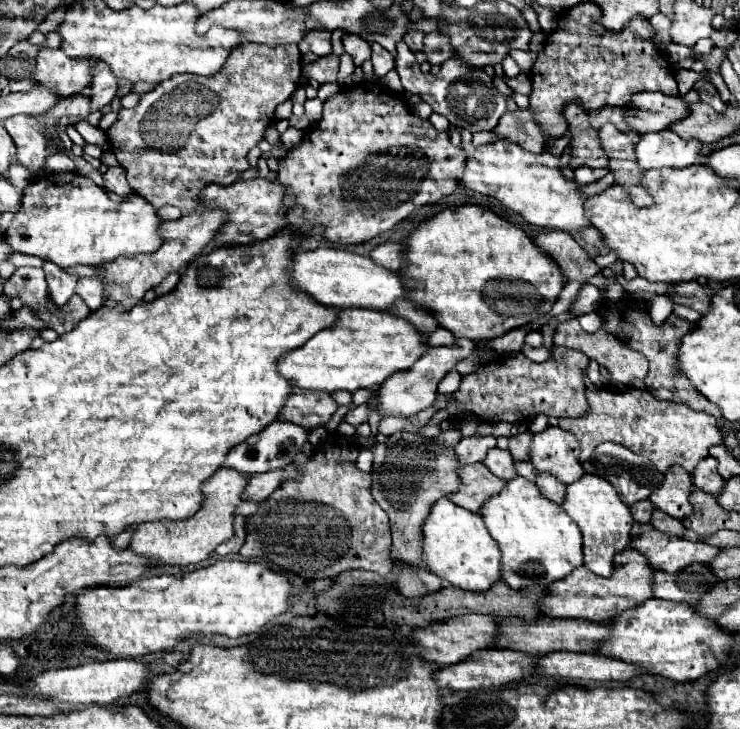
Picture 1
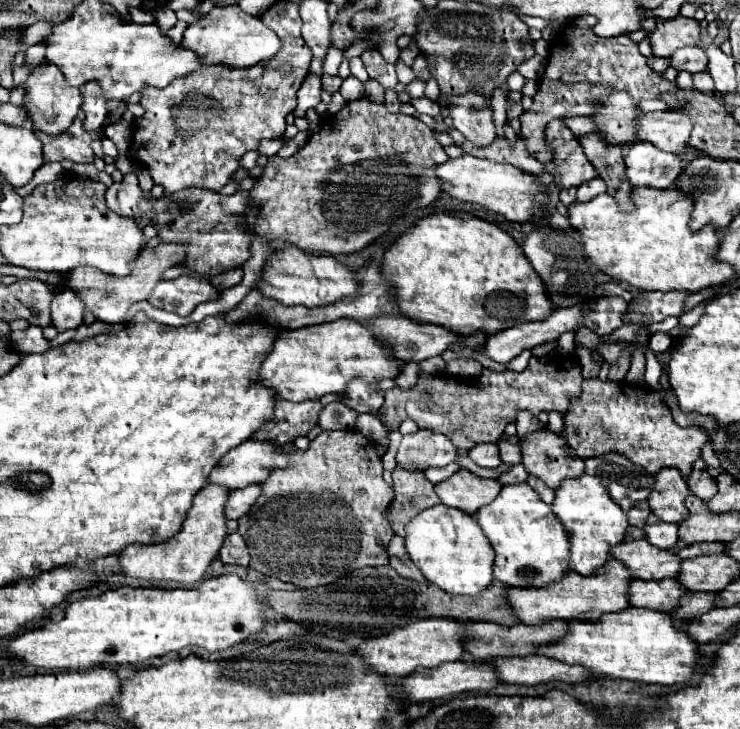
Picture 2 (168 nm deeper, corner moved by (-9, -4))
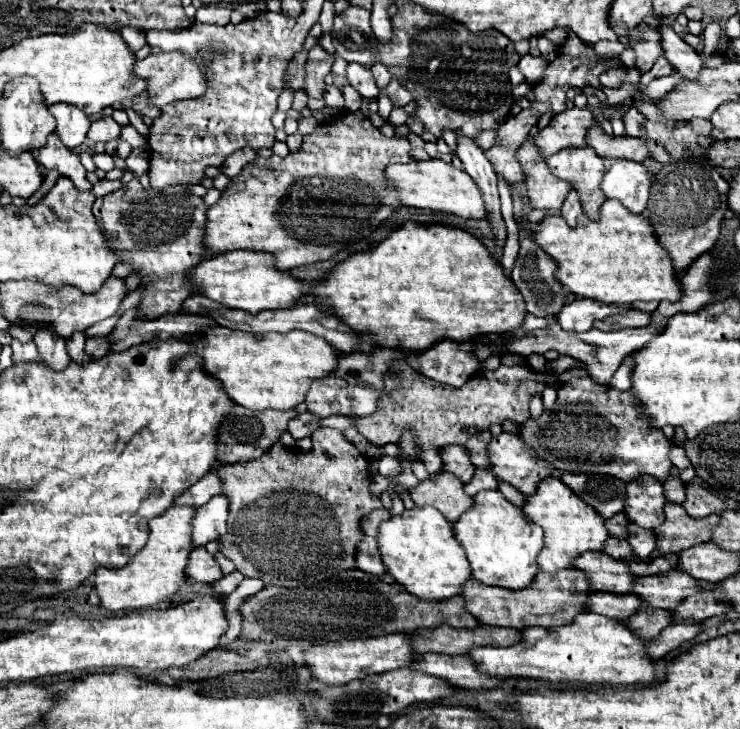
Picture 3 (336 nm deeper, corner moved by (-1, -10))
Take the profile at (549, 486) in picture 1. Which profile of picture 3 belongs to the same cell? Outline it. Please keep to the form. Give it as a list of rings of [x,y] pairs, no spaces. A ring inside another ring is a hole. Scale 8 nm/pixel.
[[[502,482],[502,484],[500,484],[500,492],[502,492],[502,494],[504,494],[512,504],[516,504],[516,506],[526,504],[526,496],[524,496],[522,492],[518,492],[514,486],[506,484],[506,482]]]

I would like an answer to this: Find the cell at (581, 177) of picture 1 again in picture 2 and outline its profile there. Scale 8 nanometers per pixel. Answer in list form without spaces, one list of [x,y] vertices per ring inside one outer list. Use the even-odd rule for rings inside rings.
[[[600,178],[588,180],[582,186],[578,186],[578,194],[576,194],[576,202],[588,202],[592,198],[596,198],[598,194],[606,192],[606,184],[600,182]]]

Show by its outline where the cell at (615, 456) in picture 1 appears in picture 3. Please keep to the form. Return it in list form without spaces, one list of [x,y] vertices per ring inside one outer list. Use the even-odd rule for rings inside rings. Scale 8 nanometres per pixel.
[[[562,472],[560,480],[570,486],[586,504],[596,508],[604,518],[622,512],[626,502],[626,482],[608,474],[574,474]]]

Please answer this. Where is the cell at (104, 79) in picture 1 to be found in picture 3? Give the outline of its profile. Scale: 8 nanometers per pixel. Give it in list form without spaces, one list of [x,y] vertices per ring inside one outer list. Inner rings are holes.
[[[52,104],[50,112],[54,112],[58,120],[58,136],[68,148],[78,148],[88,134],[90,128],[90,118],[76,106],[70,104]]]

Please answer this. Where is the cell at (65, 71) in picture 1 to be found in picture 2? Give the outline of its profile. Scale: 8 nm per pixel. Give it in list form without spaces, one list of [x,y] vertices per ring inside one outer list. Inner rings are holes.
[[[40,64],[38,68],[34,68],[30,72],[28,80],[24,82],[24,92],[26,92],[24,108],[28,112],[32,128],[42,130],[44,134],[62,134],[62,130],[66,130],[66,126],[72,124],[72,120],[76,118],[80,104],[82,104],[80,90],[66,86],[62,72],[52,64]]]

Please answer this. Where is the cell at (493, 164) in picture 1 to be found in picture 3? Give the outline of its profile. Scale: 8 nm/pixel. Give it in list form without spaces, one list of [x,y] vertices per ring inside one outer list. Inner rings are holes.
[[[426,160],[426,162],[408,162],[408,164],[390,164],[386,168],[386,176],[392,178],[394,188],[400,194],[402,206],[412,208],[428,208],[438,212],[456,214],[462,218],[474,220],[488,220],[486,216],[486,202],[480,188],[474,184],[472,176],[464,170],[454,168],[444,160]]]

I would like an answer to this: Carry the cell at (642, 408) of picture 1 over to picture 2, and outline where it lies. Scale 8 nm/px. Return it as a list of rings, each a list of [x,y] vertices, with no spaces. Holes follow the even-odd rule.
[[[598,378],[584,380],[580,396],[570,400],[570,410],[564,414],[562,436],[582,460],[616,452],[646,468],[650,474],[670,466],[678,468],[684,478],[690,474],[692,462],[700,458],[702,444],[710,442],[702,428],[678,426],[652,388],[640,388],[628,382],[602,382]]]

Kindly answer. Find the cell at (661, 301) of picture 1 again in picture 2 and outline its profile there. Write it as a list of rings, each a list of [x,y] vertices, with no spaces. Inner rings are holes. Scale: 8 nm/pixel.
[[[658,332],[658,334],[654,334],[652,338],[650,338],[650,350],[652,352],[666,352],[668,348],[670,348],[670,344],[672,344],[672,338],[668,336],[668,334],[662,334],[662,332]]]

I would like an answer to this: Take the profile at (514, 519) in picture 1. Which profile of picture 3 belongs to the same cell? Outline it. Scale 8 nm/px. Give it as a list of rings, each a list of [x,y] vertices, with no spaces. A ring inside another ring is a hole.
[[[500,490],[480,492],[474,500],[474,508],[454,522],[454,534],[466,550],[474,580],[508,590],[528,588],[540,572],[538,552],[544,546],[542,528],[534,524],[522,508],[508,502]]]

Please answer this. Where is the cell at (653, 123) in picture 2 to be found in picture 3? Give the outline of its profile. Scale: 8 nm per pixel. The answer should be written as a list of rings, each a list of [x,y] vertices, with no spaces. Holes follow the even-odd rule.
[[[600,126],[590,132],[590,142],[588,146],[594,146],[600,156],[610,156],[610,158],[630,158],[634,162],[644,162],[650,158],[648,144],[642,138],[634,136],[614,136],[606,134]]]

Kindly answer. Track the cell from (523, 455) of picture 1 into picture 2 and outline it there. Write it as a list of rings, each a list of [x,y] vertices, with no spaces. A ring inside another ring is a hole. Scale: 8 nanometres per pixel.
[[[502,434],[502,438],[496,442],[496,446],[498,446],[498,450],[500,450],[500,460],[502,460],[504,464],[518,464],[518,462],[522,460],[518,436]]]

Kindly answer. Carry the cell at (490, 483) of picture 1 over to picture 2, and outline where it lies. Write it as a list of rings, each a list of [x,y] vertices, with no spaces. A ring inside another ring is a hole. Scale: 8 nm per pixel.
[[[460,470],[434,486],[442,504],[458,508],[470,516],[474,516],[480,506],[492,502],[501,489],[498,480],[480,478],[470,470]]]

